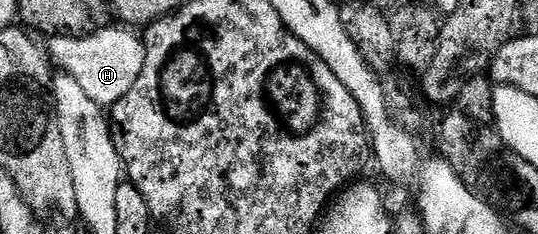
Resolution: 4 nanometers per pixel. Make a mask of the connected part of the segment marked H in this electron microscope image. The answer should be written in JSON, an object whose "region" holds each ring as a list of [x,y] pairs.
{"region":[[[117,27],[101,28],[91,36],[52,36],[48,40],[49,59],[55,65],[58,63],[65,75],[76,78],[92,102],[103,106],[112,106],[124,98],[128,90],[132,90],[136,78],[140,78],[140,70],[144,70],[146,46],[143,37],[129,27]]]}

